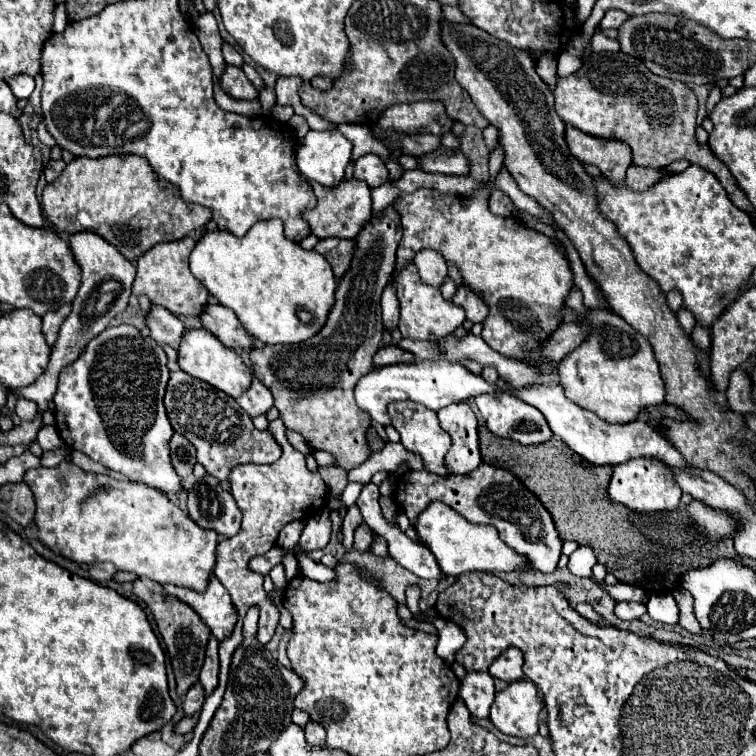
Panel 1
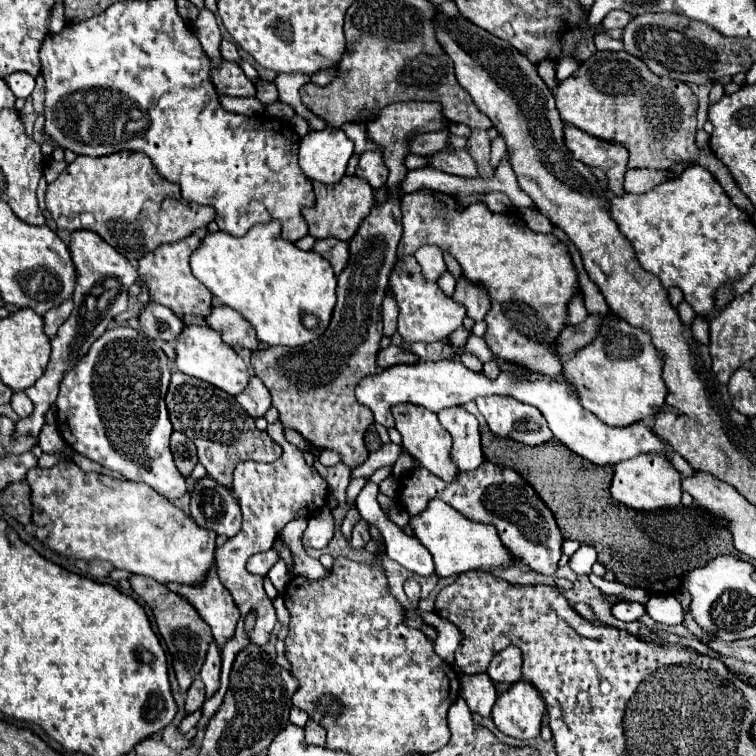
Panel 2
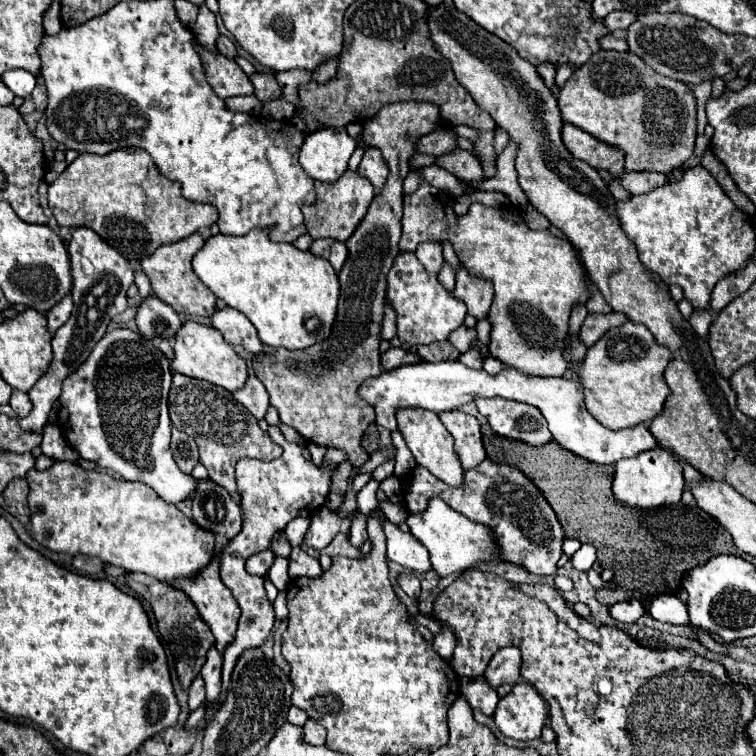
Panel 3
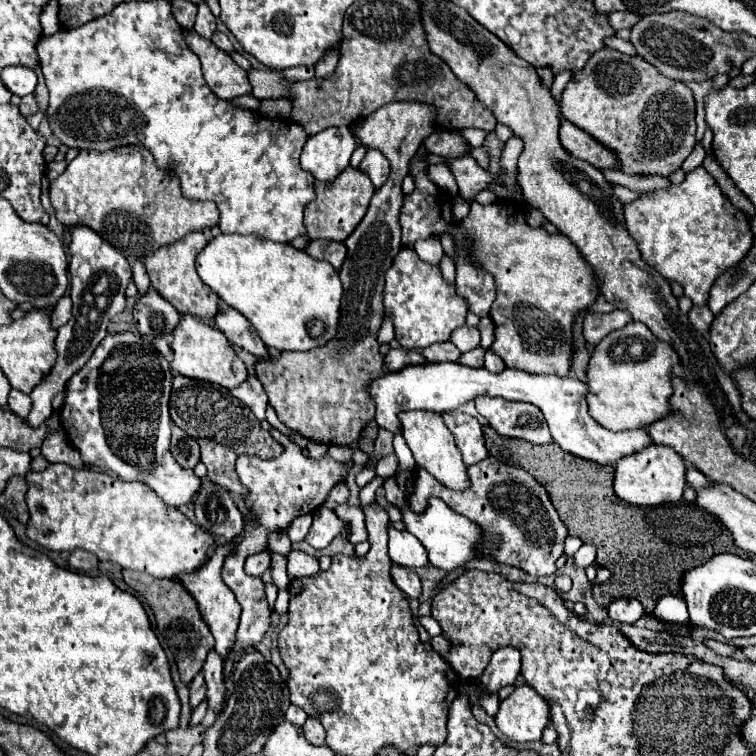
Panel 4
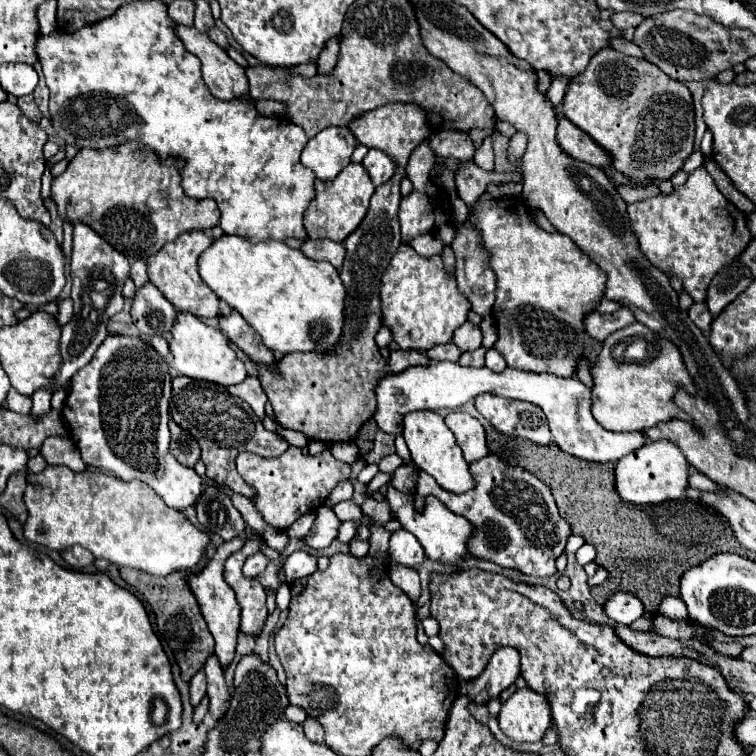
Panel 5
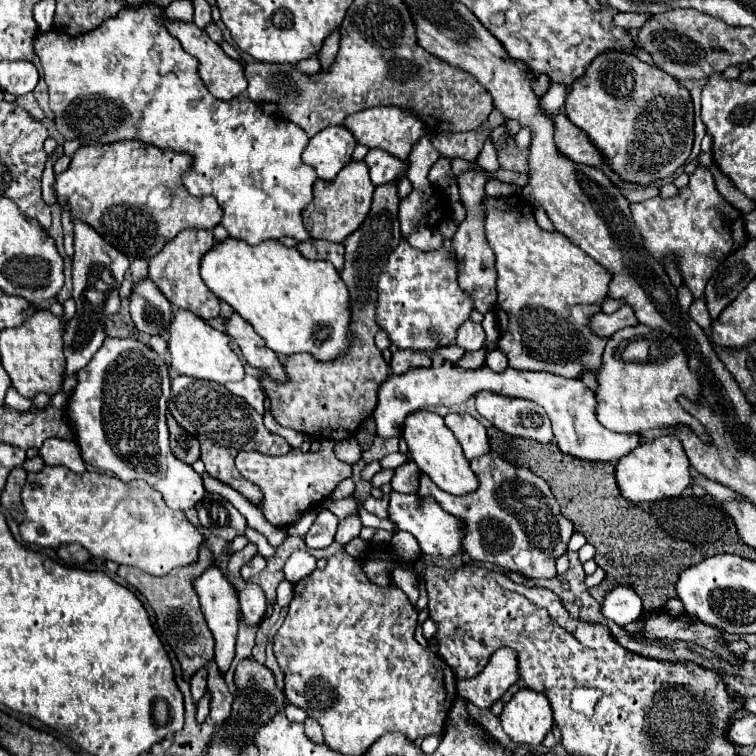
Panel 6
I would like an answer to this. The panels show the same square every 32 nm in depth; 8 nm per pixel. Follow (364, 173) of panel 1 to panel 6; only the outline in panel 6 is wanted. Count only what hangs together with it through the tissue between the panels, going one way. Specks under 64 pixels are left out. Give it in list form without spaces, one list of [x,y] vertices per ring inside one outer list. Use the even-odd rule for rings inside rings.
[[[370,150],[364,162],[370,168],[370,180],[374,186],[402,180],[408,172],[408,158],[400,160],[386,150]]]

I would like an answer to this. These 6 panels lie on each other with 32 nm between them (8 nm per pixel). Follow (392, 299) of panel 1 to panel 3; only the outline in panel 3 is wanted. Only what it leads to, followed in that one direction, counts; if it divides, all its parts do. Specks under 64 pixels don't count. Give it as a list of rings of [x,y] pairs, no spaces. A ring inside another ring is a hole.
[[[386,306],[384,322],[382,322],[382,332],[380,332],[380,340],[392,340],[394,336],[396,336],[396,314],[392,312],[392,308]]]

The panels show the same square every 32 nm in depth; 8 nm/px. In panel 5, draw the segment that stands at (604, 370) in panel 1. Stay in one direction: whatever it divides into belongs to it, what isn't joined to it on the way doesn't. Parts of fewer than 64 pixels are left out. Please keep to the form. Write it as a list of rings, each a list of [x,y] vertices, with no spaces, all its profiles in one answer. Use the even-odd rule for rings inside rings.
[[[640,322],[622,328],[604,340],[604,348],[596,364],[592,366],[592,376],[594,376],[592,414],[606,430],[642,432],[674,418],[690,422],[690,416],[684,414],[674,404],[674,396],[680,386],[684,386],[688,394],[696,392],[694,378],[688,374],[678,346],[672,340],[656,336],[656,332],[652,332]],[[638,340],[644,340],[648,348],[652,346],[652,354],[646,354],[644,360],[632,360],[626,356],[628,346]]]

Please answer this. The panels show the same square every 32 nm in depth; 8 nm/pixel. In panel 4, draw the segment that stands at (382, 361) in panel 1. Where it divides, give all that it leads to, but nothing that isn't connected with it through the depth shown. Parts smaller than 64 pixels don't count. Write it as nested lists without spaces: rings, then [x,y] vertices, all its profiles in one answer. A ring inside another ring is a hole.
[[[406,348],[390,350],[384,360],[390,372],[398,372],[410,364],[426,364],[426,358],[418,350],[406,350]]]

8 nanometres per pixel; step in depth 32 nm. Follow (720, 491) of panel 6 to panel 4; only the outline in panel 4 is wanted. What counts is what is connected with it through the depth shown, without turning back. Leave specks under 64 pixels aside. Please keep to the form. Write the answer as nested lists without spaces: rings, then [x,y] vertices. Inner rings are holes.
[[[688,466],[686,480],[688,480],[688,484],[690,484],[692,488],[704,488],[712,485],[712,482],[704,476],[702,472],[698,472],[698,470],[692,468],[692,466]]]

